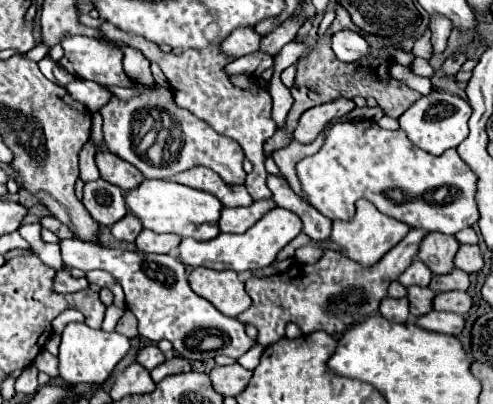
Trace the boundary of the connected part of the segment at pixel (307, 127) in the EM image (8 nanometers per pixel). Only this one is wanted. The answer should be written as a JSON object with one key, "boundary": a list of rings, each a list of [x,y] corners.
{"boundary":[[[340,97],[340,99],[334,99],[332,103],[316,105],[316,107],[304,111],[298,121],[298,127],[294,131],[294,139],[300,143],[312,143],[330,119],[342,117],[352,109],[354,109],[354,101]]]}

